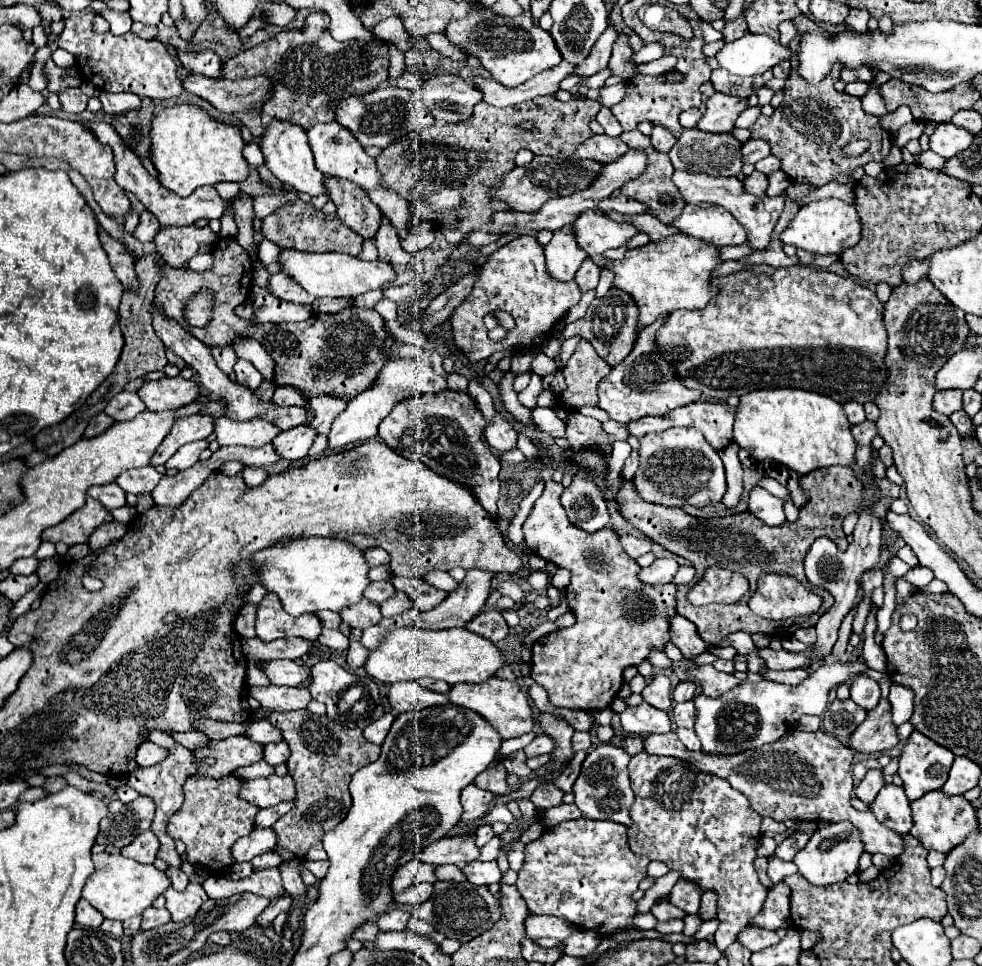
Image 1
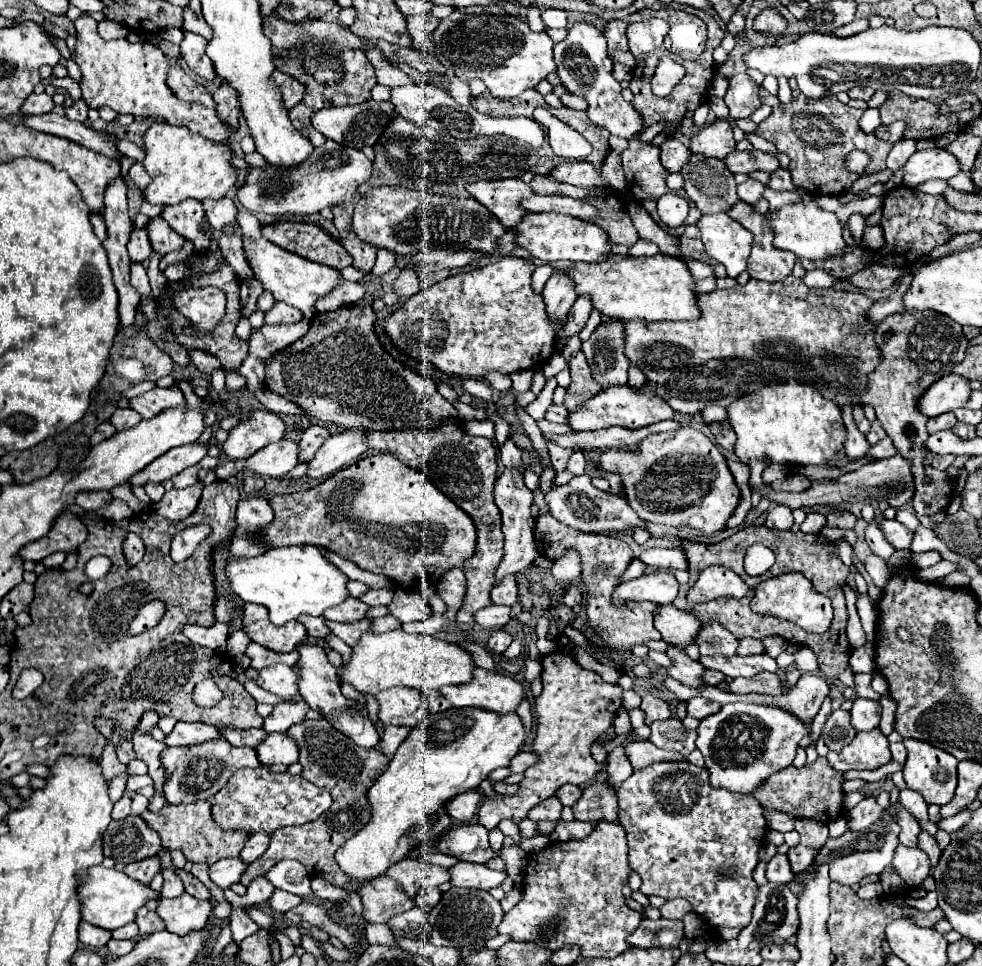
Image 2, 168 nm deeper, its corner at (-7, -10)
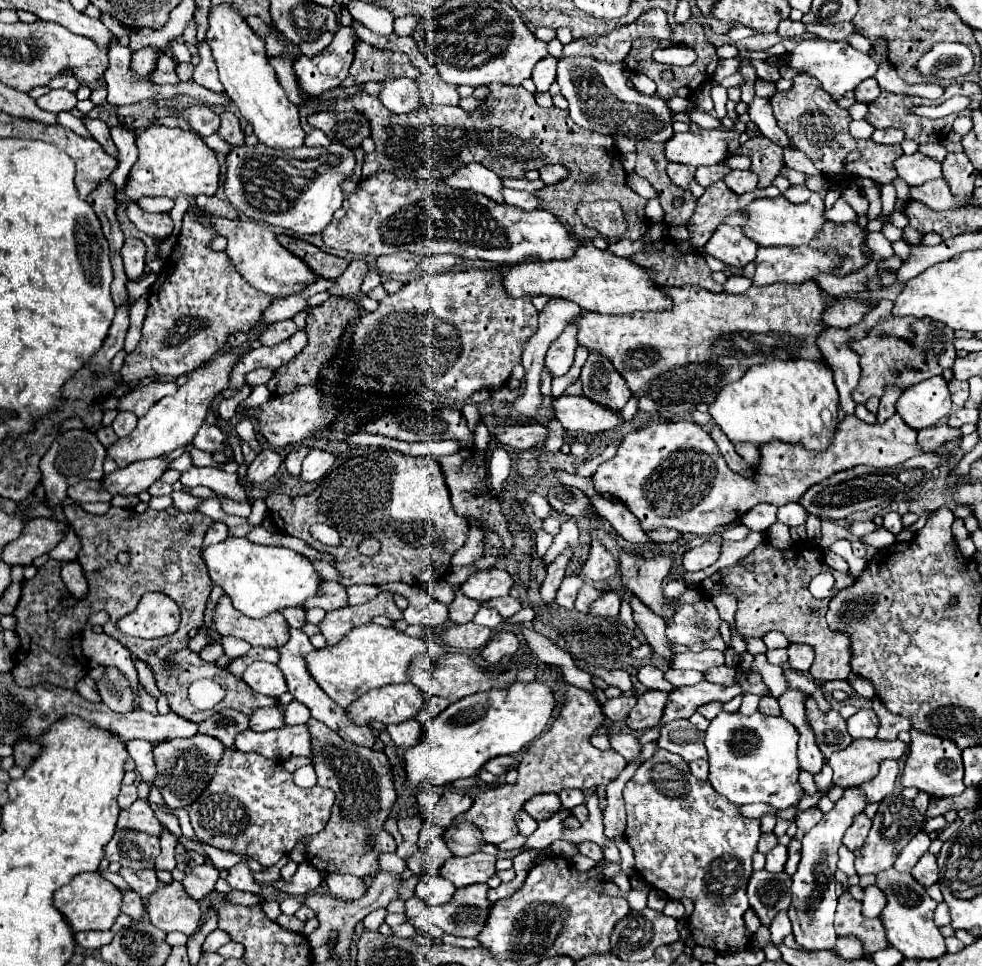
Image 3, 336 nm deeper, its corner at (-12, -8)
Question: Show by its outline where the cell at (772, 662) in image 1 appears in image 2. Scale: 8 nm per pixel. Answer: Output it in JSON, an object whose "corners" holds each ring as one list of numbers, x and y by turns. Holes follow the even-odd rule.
{"corners":[[766,654,758,656,700,656,698,662,706,670,716,670,722,672,726,678,738,678,738,676,754,676,758,672,776,672,778,664,774,658]]}

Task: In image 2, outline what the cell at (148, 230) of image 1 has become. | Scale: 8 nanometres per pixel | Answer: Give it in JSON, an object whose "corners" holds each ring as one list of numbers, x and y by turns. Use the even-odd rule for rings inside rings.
{"corners":[[132,230,128,242,128,256,132,262,146,262,152,256,152,246,148,244,148,234,144,230]]}

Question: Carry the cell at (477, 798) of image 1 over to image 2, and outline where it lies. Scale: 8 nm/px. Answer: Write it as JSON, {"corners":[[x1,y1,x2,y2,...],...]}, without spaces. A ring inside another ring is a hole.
{"corners":[[476,790,464,792,464,794,456,794,452,796,452,800,448,800,444,804,448,816,456,822,474,822,476,818,476,808,480,806,482,794,478,794]]}

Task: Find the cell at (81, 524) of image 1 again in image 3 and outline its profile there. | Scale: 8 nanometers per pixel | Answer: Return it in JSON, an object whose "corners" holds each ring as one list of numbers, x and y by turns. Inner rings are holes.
{"corners":[[33,518,25,526,21,538,9,542,3,552,3,560,11,566,29,566,35,558,49,554,61,538,65,538,67,526,63,522,53,522,53,518]]}

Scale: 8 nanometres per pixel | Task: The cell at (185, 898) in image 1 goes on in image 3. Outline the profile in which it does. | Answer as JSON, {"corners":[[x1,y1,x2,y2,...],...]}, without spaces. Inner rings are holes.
{"corners":[[179,882,159,886,147,900,147,914,151,924,163,932,177,930,193,936,203,924,199,902,189,900,189,894,185,894]]}

